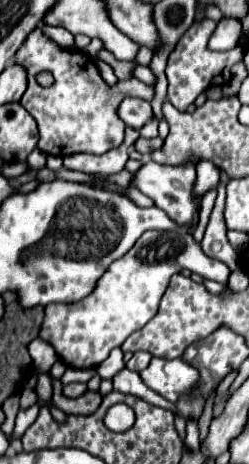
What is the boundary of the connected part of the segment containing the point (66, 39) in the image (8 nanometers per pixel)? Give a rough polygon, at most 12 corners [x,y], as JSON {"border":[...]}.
{"border":[[41,25],[43,33],[63,49],[79,49],[63,27]]}

